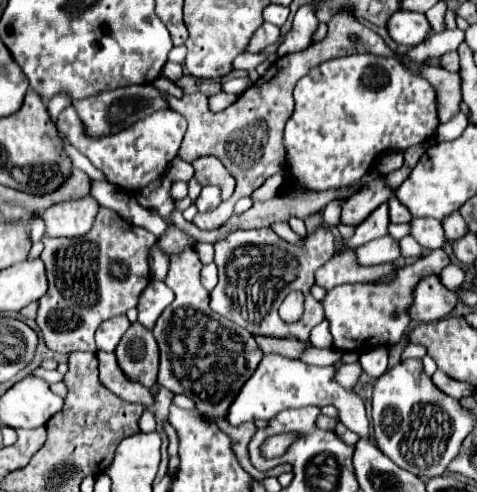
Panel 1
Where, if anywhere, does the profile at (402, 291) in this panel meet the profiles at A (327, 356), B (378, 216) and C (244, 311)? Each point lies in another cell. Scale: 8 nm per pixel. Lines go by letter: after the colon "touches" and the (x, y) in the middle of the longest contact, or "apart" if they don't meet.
A: touches (337, 349)
B: apart
C: touches (322, 309)

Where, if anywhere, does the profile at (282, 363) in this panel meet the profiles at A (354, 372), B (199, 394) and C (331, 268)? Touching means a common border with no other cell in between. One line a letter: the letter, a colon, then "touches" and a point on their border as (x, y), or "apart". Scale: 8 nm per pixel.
A: touches (341, 384)
B: touches (235, 396)
C: apart

